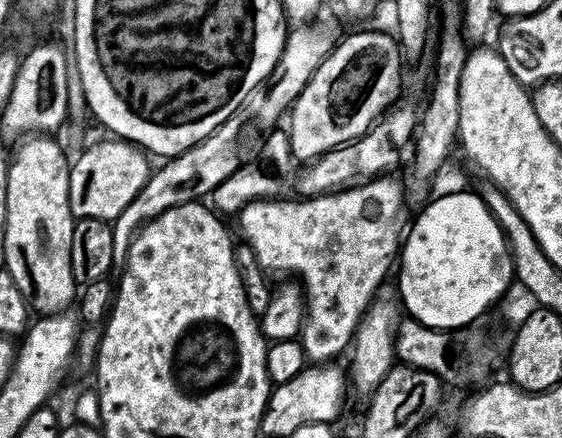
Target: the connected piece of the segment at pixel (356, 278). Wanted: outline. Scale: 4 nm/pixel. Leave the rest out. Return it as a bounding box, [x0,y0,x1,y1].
[239,178,398,364]

